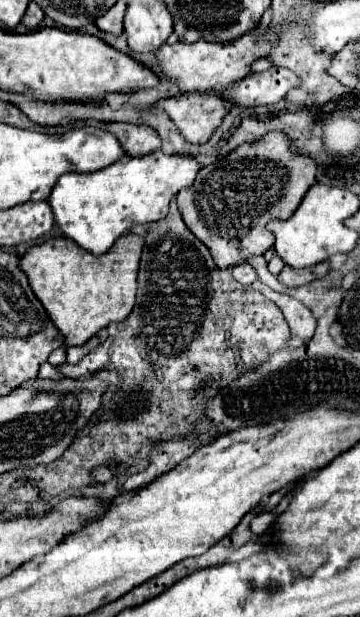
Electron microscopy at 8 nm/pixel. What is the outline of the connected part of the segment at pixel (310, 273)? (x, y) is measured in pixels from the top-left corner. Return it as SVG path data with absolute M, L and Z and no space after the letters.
M284 266L284 270L282 270L280 276L278 276L278 280L284 282L286 286L290 286L290 288L298 288L298 286L310 284L310 282L316 280L316 278L320 278L320 276L318 276L318 270L316 270L314 266L310 266L310 268L302 268L302 270Z

